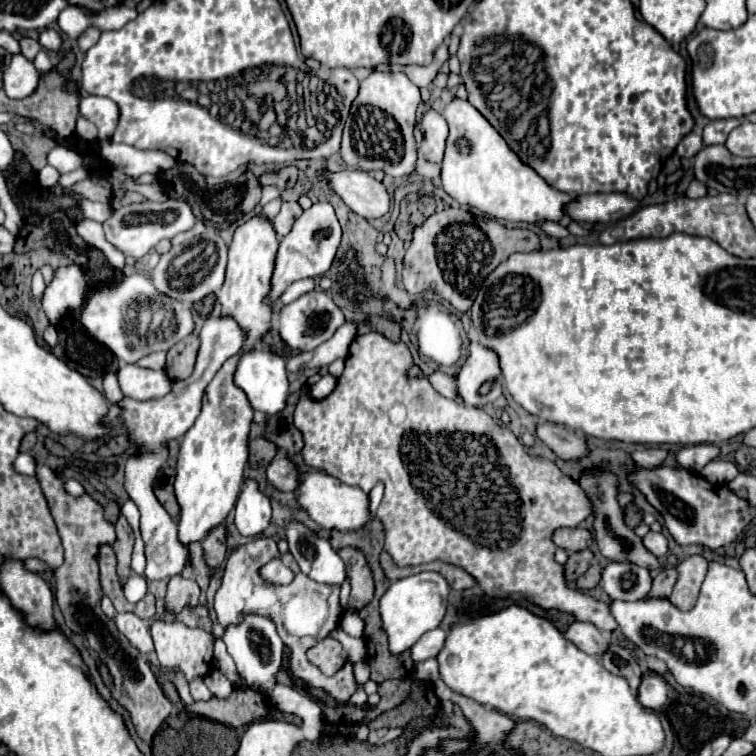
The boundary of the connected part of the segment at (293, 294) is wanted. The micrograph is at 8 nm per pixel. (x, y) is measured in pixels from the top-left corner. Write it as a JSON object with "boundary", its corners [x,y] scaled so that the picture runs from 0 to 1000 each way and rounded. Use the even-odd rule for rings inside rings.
{"boundary":[[[405,368],[405,370],[394,370],[394,373],[389,373],[389,376],[386,376],[386,378],[384,378],[373,392],[370,392],[370,397],[362,399],[362,413],[368,413],[376,402],[392,397],[394,392],[399,392],[399,389],[415,384],[415,381],[418,381],[418,376],[415,376],[413,368]]]}

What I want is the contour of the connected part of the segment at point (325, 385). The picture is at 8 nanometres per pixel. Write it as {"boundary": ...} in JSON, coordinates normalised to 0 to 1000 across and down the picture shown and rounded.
{"boundary":[[[431,495],[431,497],[426,497],[423,505],[418,505],[418,508],[413,511],[413,524],[415,524],[418,529],[426,529],[426,526],[431,526],[431,524],[439,521],[442,511],[444,511],[444,500],[437,497],[437,495]]]}

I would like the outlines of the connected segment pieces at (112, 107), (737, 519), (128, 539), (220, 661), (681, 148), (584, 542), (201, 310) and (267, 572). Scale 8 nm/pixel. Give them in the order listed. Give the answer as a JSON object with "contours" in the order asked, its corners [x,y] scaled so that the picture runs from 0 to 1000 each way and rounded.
{"contours":[[[[111,127],[106,132],[103,146],[106,146],[106,153],[116,156],[119,161],[124,161],[130,167],[132,185],[143,185],[151,177],[151,172],[156,167],[156,156],[159,156],[153,135],[135,130],[135,127]]],[[[870,616],[862,622],[844,619],[836,638],[878,683],[881,698],[897,720],[929,720],[947,728],[971,717],[995,688],[989,661],[974,656],[960,640],[939,640],[931,630],[910,622],[884,616]]],[[[164,683],[156,685],[153,690],[153,717],[148,720],[153,738],[156,738],[156,762],[159,762],[159,772],[167,772],[169,762],[175,759],[172,754],[172,733],[175,733],[175,722],[177,722],[177,704],[172,698],[172,693],[167,690]]],[[[283,841],[283,881],[286,881],[286,886],[291,886],[310,907],[323,907],[320,894],[312,889],[310,873],[302,868],[302,862],[299,862],[299,857],[296,857],[294,841]]],[[[913,175],[910,180],[905,180],[905,185],[897,190],[894,196],[894,204],[902,206],[902,209],[915,209],[921,206],[921,201],[926,201],[929,196],[929,180],[923,175]]],[[[738,698],[730,714],[735,722],[751,730],[765,730],[765,728],[775,728],[783,720],[783,706],[772,698]]],[[[278,389],[278,392],[272,392],[267,399],[257,402],[257,410],[259,410],[259,413],[267,418],[267,421],[272,421],[272,418],[280,413],[283,399],[286,399],[286,392],[283,392],[283,389]]],[[[357,741],[354,746],[349,746],[349,751],[344,751],[344,765],[354,772],[376,775],[376,772],[386,770],[389,757],[384,751],[378,751],[370,741]]]]}

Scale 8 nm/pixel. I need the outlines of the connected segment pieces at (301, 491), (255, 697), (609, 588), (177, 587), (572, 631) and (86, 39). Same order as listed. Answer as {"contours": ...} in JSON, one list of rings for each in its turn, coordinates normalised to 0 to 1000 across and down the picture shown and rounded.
{"contours":[[[[405,624],[397,630],[397,643],[394,643],[394,664],[397,669],[410,680],[413,688],[418,688],[426,698],[444,698],[452,704],[463,701],[476,701],[487,690],[492,690],[492,677],[489,677],[489,661],[487,653],[471,643],[460,643],[450,638],[442,630],[434,630],[429,624]]],[[[310,910],[304,923],[288,926],[286,921],[272,929],[254,929],[246,934],[251,942],[272,947],[278,952],[294,955],[299,960],[323,960],[328,955],[336,955],[341,950],[349,950],[354,944],[354,926],[349,926],[341,915],[331,910]]],[[[807,743],[799,757],[794,775],[810,794],[839,796],[849,794],[862,778],[862,762],[854,751],[833,743]]],[[[228,762],[222,770],[220,804],[238,810],[243,802],[259,802],[265,791],[265,778],[257,767],[246,767],[241,762]]],[[[778,823],[754,825],[754,831],[751,831],[751,836],[746,841],[754,849],[759,849],[770,862],[775,862],[780,868],[794,870],[794,862],[799,862],[799,857],[804,857],[802,841],[786,825],[778,825]]],[[[119,34],[119,37],[116,37],[116,40],[103,50],[103,63],[107,69],[114,69],[116,63],[122,63],[122,61],[130,56],[130,50],[132,50],[132,40]]]]}

